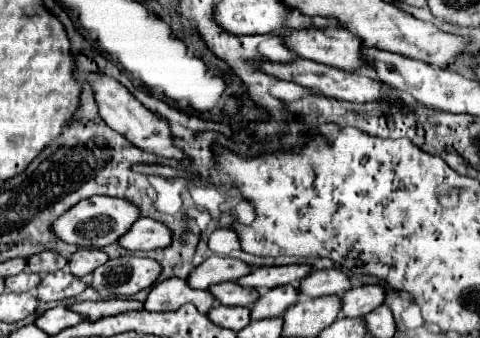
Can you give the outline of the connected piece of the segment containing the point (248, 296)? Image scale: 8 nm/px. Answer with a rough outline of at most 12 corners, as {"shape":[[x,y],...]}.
{"shape":[[221,282],[207,288],[223,306],[253,306],[257,290]]}

